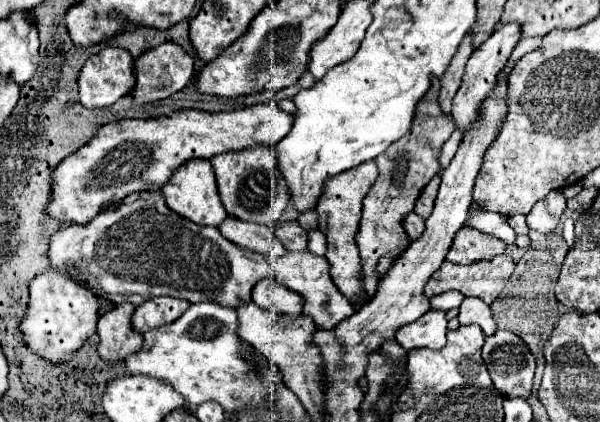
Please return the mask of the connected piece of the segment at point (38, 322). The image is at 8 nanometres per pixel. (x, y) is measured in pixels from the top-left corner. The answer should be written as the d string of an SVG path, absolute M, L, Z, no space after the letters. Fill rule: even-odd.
M50 268L30 284L30 304L22 320L26 344L50 362L66 362L94 332L98 322L100 300L84 288L84 282L72 278L64 268Z

